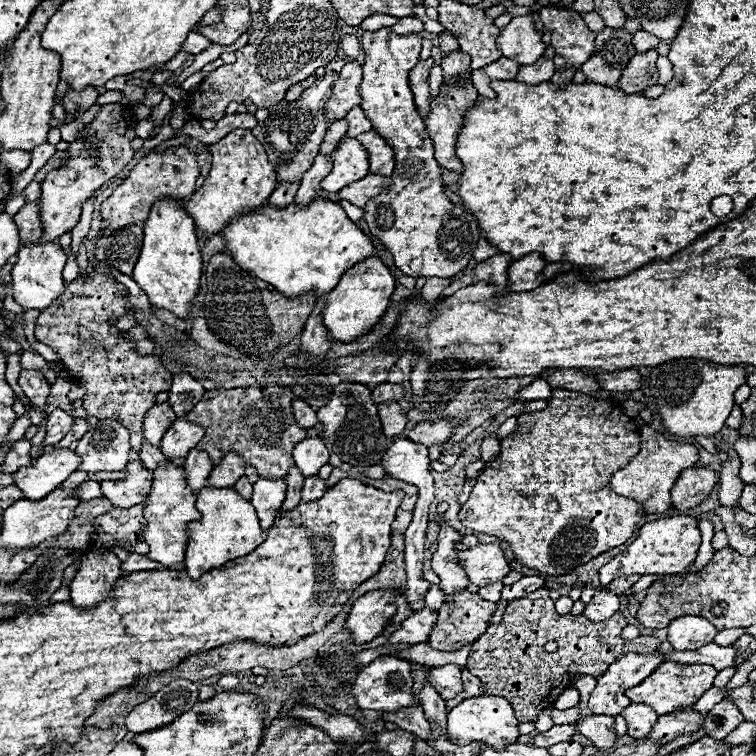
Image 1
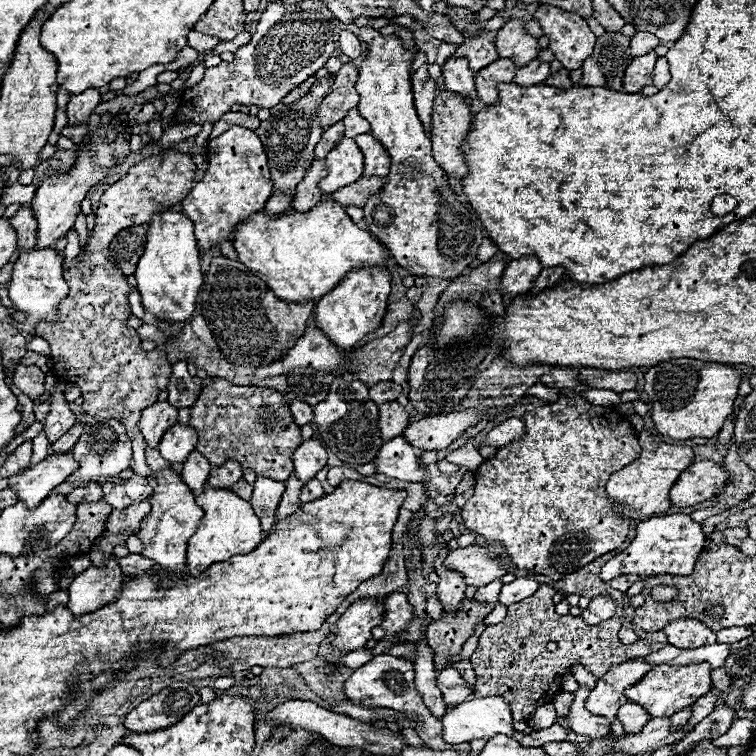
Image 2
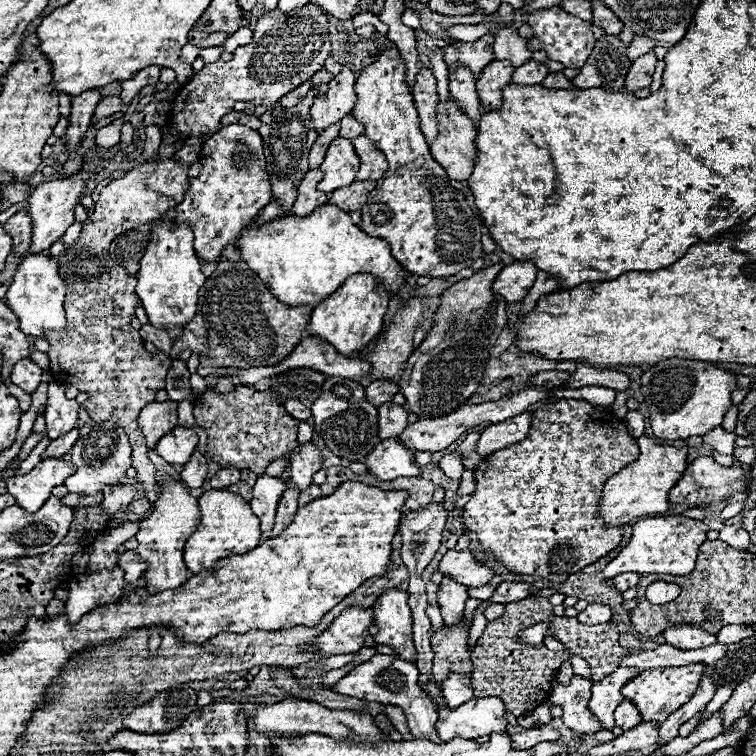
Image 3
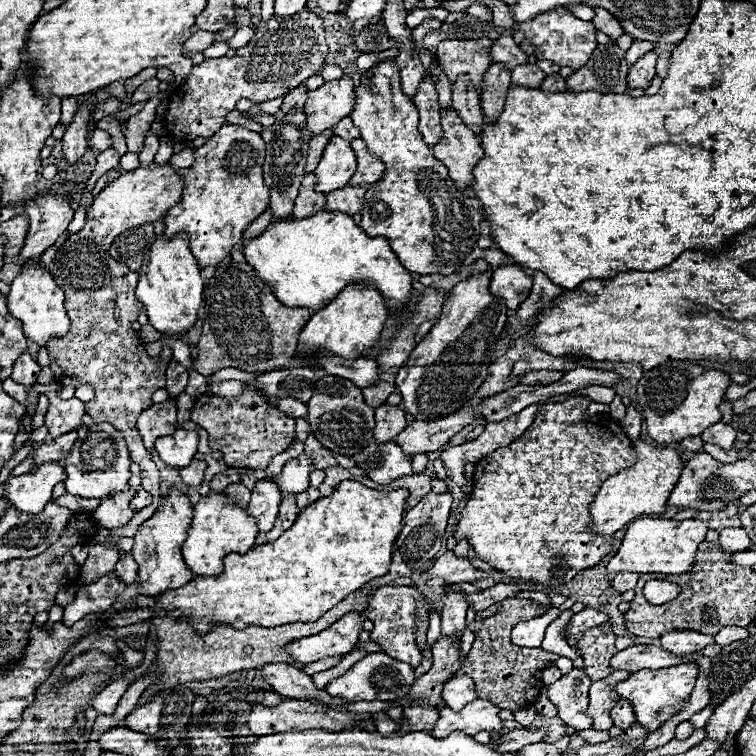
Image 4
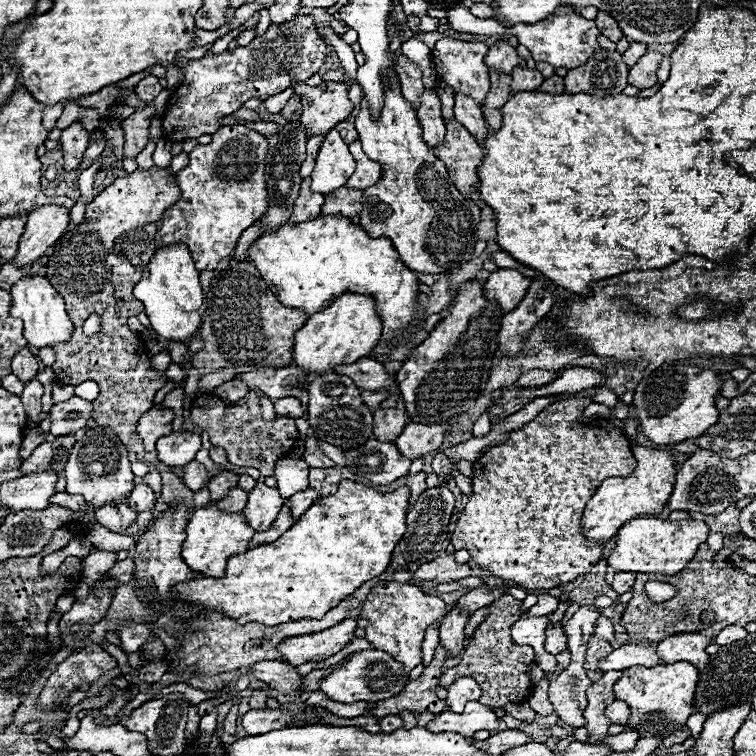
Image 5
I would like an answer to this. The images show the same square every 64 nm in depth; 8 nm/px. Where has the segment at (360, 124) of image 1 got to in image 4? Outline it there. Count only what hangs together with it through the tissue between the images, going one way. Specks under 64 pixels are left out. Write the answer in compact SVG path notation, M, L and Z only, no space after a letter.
M350 116L342 118L336 126L334 126L334 132L340 136L340 138L346 138L346 140L354 140L360 136L360 130L354 126L354 122L350 120Z

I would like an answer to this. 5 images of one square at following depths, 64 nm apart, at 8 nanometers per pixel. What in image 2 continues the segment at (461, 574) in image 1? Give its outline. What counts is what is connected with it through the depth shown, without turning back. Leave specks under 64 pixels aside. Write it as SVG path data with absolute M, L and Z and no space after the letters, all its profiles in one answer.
M444 530L440 536L442 536L444 548L442 548L442 550L436 554L436 558L434 558L434 572L440 576L436 594L438 594L440 602L444 604L444 610L448 612L448 610L458 610L458 604L460 604L462 598L464 598L466 582L464 582L464 578L462 578L456 570L450 570L450 568L444 566L444 560L446 560L446 556L450 554L448 542L450 542L452 538L456 538L456 536L454 536L450 530Z

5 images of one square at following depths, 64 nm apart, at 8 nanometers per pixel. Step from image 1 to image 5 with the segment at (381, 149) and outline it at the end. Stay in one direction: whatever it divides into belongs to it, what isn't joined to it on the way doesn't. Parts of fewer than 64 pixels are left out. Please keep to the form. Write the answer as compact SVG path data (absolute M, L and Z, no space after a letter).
M360 140L356 142L350 142L350 152L352 156L356 158L356 172L350 176L350 180L346 182L348 188L360 188L360 190L366 190L368 186L374 186L374 182L380 180L382 176L382 166L374 160L370 160L364 152L362 152L362 146L360 146Z

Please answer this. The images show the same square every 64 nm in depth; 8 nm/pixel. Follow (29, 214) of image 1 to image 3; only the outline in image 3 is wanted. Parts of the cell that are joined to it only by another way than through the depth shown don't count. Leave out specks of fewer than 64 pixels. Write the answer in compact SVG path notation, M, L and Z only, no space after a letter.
M18 210L6 224L6 232L12 236L12 252L26 254L32 242L32 220L26 210Z

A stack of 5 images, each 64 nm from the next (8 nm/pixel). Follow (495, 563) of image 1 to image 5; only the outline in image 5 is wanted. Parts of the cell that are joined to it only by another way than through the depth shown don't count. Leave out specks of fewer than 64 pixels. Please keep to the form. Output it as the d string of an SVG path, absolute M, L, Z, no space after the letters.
M440 556L428 564L422 564L416 572L414 578L418 582L424 580L436 580L436 582L458 582L462 578L474 576L474 570L468 564L458 564L454 556Z

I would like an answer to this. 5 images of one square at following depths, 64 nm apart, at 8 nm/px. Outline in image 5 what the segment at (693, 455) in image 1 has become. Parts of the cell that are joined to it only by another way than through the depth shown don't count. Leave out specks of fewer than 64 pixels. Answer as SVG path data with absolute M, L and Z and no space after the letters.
M636 444L632 448L634 456L638 458L638 466L630 476L614 476L606 478L596 494L590 498L584 510L584 522L582 522L582 534L588 536L588 540L594 542L608 542L616 532L632 518L646 516L646 514L660 514L672 494L672 486L676 482L676 462L670 452L654 450Z

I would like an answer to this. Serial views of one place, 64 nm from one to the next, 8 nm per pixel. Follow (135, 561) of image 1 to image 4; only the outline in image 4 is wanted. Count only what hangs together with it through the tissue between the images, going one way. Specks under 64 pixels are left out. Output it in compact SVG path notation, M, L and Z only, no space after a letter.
M126 552L120 560L118 560L118 564L114 566L114 572L126 582L126 584L134 584L136 582L136 578L138 578L138 564L134 562L134 558L132 558L132 554L130 552Z

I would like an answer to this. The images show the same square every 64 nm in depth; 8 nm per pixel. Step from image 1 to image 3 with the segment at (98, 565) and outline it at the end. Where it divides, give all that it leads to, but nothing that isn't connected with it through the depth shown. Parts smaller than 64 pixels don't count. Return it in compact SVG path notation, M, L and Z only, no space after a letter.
M116 566L112 570L96 570L92 574L80 574L70 584L68 602L66 602L66 616L74 624L84 614L114 604L124 596L124 572Z

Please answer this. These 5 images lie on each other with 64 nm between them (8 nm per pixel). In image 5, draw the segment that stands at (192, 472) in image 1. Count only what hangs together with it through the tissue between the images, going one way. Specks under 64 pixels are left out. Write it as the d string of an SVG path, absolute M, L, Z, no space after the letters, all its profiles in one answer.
M190 462L188 466L184 466L182 468L182 480L184 480L184 484L190 488L190 490L200 490L206 482L208 482L208 474L206 474L206 468L204 468L204 464L200 464L200 462Z

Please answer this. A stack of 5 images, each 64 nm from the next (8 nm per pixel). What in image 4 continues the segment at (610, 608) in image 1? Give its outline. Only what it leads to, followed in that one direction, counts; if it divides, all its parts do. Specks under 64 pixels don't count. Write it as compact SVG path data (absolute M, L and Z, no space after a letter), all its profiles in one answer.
M584 608L582 612L578 612L578 614L574 614L574 616L570 618L568 643L579 655L581 655L578 648L575 647L580 636L582 636L588 628L600 626L600 624L604 624L604 622L608 622L608 614L604 614L604 612L596 610L596 608Z

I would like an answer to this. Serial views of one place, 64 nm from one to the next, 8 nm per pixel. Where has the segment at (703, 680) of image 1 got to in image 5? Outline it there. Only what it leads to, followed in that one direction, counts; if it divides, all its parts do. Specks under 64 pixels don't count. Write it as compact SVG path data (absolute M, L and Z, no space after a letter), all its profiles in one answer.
M690 662L662 664L656 668L630 668L622 672L622 678L614 684L616 700L630 706L632 716L628 726L632 726L642 738L656 734L672 734L678 726L684 726L692 712L692 698L698 682L698 670Z

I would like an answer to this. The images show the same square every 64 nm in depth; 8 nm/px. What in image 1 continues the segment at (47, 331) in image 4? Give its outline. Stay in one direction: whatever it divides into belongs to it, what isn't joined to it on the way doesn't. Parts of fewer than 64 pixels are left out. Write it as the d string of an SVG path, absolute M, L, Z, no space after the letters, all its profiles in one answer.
M36 242L24 244L18 250L18 262L12 270L12 296L26 310L44 310L48 308L62 292L62 268L66 264L66 252L58 242Z

